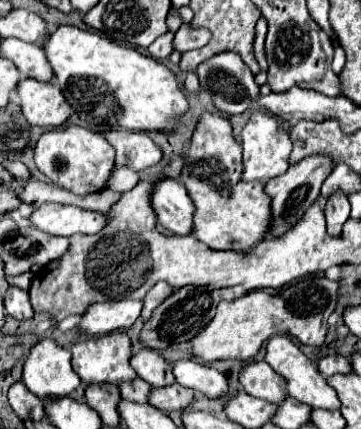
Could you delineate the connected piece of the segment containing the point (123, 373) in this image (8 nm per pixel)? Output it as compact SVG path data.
M120 331L90 337L72 347L72 367L84 385L110 383L118 387L120 381L134 381L136 373L130 365L130 357L132 357L132 341L126 333L120 333Z

